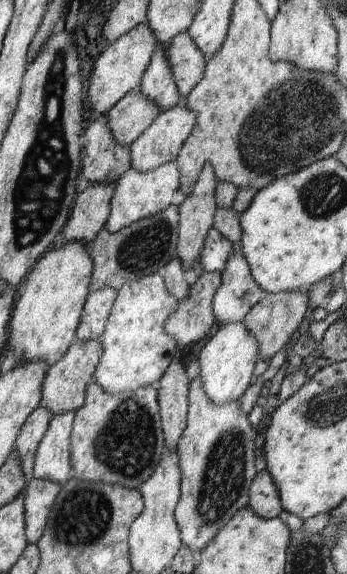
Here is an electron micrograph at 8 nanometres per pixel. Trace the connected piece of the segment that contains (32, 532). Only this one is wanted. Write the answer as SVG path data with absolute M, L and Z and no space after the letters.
M33 478L26 487L24 499L24 518L26 521L26 538L28 543L37 544L42 537L46 521L54 506L62 484Z

